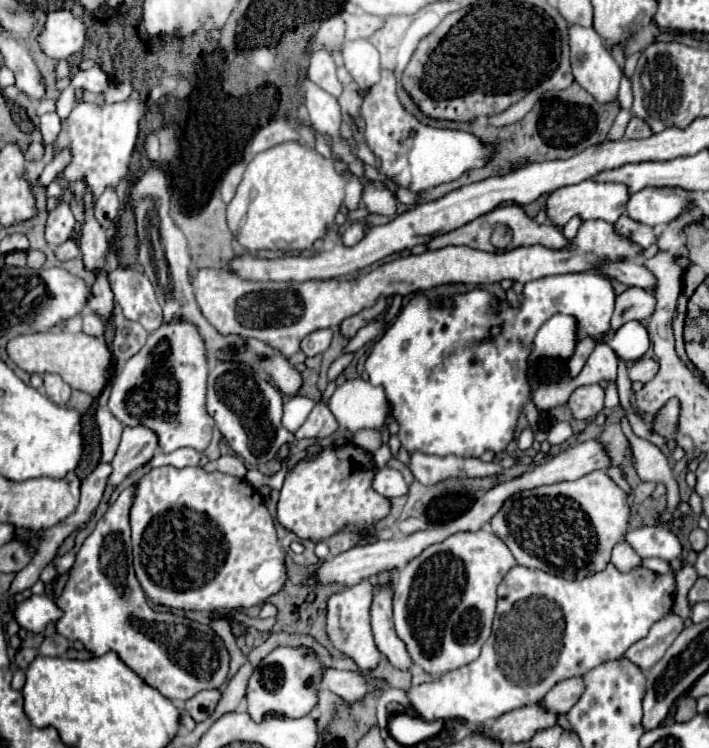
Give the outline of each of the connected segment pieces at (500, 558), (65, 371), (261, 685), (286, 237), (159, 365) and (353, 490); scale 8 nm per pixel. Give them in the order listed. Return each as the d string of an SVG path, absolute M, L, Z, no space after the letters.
M487 530L477 532L457 532L445 538L441 544L425 548L415 556L403 570L395 574L393 580L393 620L397 636L407 644L415 666L423 668L429 674L441 676L449 670L457 670L479 656L483 642L491 634L491 622L495 616L497 604L497 586L503 576L515 566L515 558L509 552L507 544Z
M43 332L43 334L27 334L15 336L7 344L9 358L27 374L59 374L71 388L83 390L89 394L99 394L107 384L111 352L103 338L93 338L83 332Z
M279 648L273 650L261 664L255 668L253 676L249 678L247 688L247 712L253 720L261 722L265 714L273 712L277 716L289 718L303 718L307 716L317 704L317 690L321 684L321 670L323 666L303 648Z
M285 142L277 144L261 154L257 154L247 166L243 180L237 188L235 198L227 206L227 224L237 242L249 250L307 250L317 238L325 238L329 226L335 224L335 214L339 212L345 196L345 184L349 174L339 174L329 158L319 156L307 144Z
M173 322L149 334L145 346L125 362L119 374L115 374L109 398L109 410L125 426L131 428L145 426L153 430L159 438L159 450L165 454L185 446L203 452L211 440L211 430L213 430L213 418L205 412L205 386L207 386L207 360L205 360L203 340L193 324Z
M351 442L343 448L325 448L315 460L303 458L285 478L277 504L277 520L301 540L313 542L331 538L345 524L367 526L381 520L389 512L389 500L371 488L373 474L375 466L369 452Z

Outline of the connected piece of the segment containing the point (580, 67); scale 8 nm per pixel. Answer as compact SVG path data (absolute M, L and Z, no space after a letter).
M569 24L567 30L569 36L569 48L571 48L571 68L575 80L599 102L611 102L617 96L619 80L621 80L621 68L609 54L609 50L603 46L601 36L597 36L595 28L583 28L577 24Z

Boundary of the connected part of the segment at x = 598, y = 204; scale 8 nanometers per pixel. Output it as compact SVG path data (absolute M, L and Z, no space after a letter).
M585 180L575 186L565 186L565 188L551 192L545 200L545 212L547 212L547 220L559 228L561 228L561 224L567 224L573 216L581 216L581 220L601 218L605 222L615 224L625 214L627 198L629 198L629 192L627 192L625 184L615 184L615 182L597 184L593 180Z

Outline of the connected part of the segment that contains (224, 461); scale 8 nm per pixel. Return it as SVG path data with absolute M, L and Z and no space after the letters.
M225 454L219 460L207 462L203 468L207 472L219 470L219 472L225 472L225 474L231 474L231 476L237 476L237 478L245 478L245 472L247 472L245 462L239 456L235 456L235 454Z

